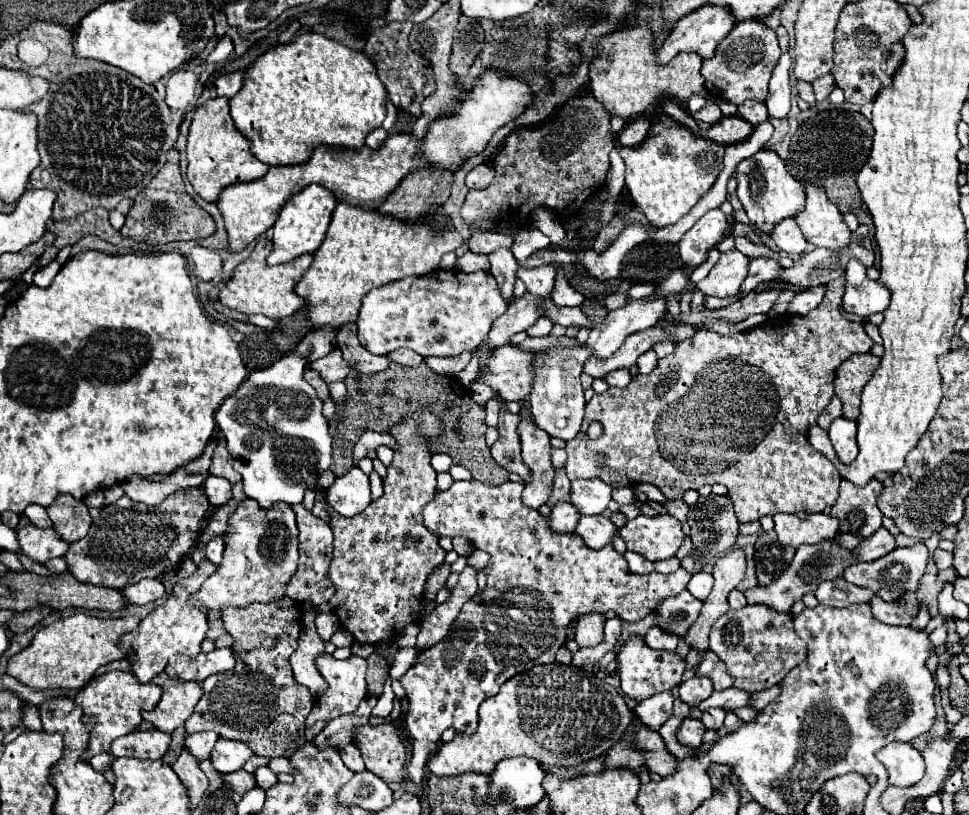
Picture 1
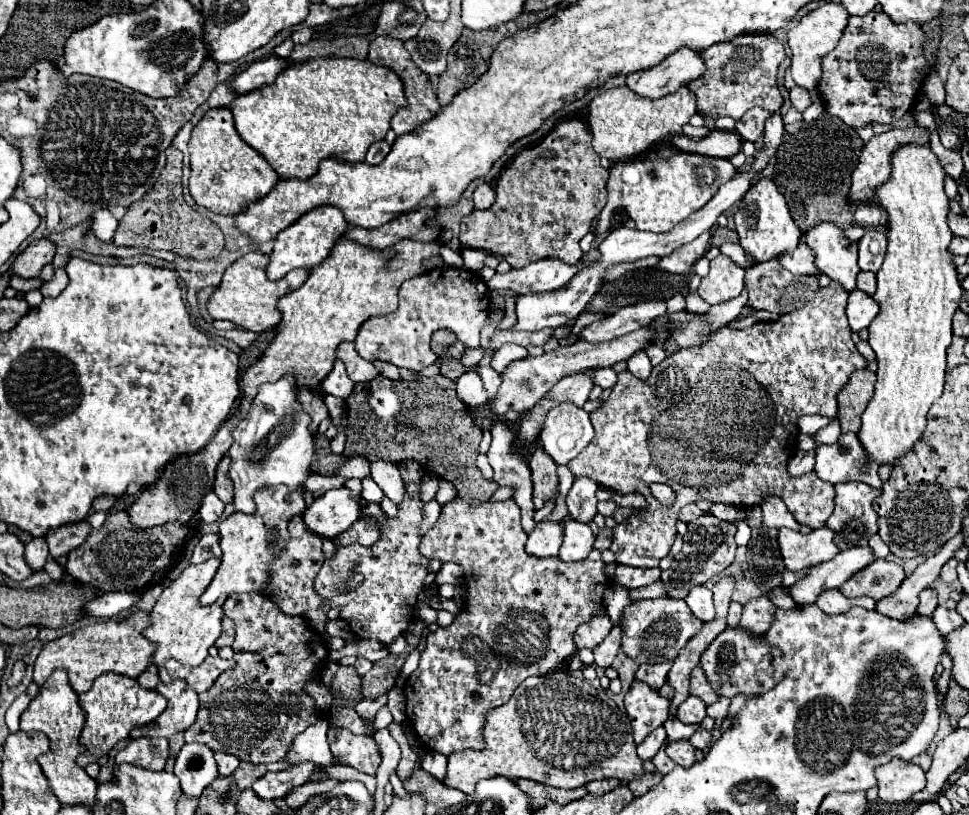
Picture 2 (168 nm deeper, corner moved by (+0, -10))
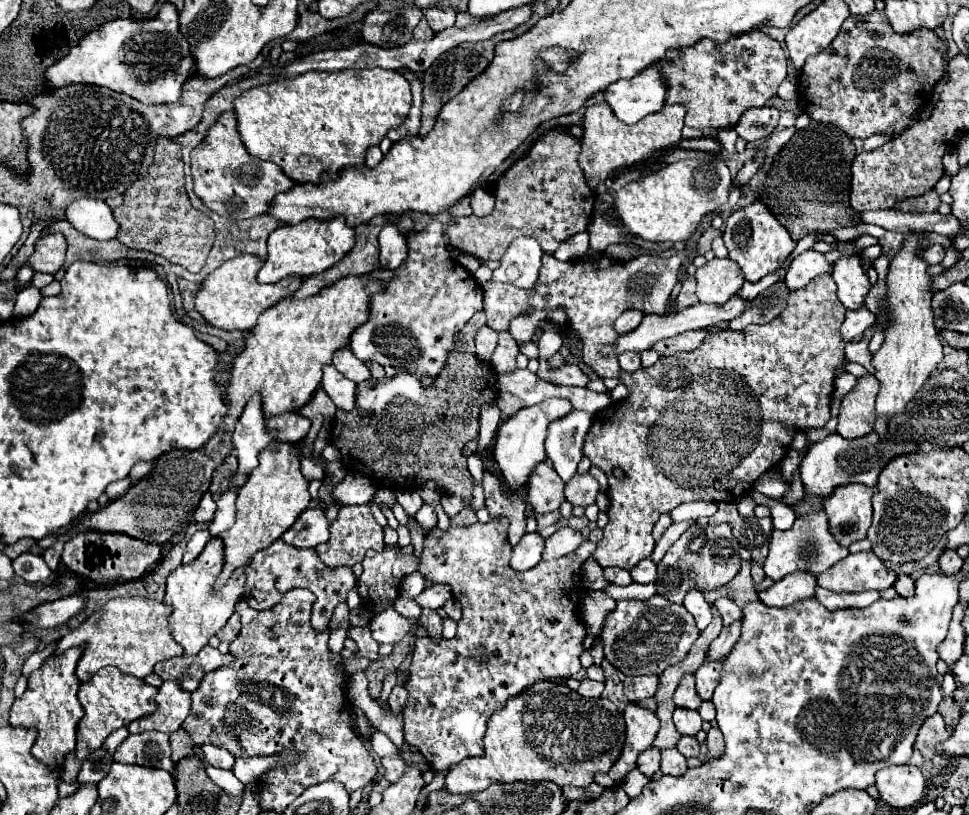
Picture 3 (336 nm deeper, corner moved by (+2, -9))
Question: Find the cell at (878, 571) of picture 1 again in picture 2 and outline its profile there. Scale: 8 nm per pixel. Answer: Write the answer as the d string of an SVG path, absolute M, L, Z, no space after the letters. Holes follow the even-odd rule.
M878 558L874 564L870 564L870 568L866 568L866 572L858 572L854 580L848 580L840 592L844 592L848 598L870 596L874 600L882 600L896 592L904 580L906 574L900 564Z

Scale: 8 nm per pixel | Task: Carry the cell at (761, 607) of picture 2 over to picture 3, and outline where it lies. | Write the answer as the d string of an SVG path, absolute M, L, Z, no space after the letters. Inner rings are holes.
M736 621L732 627L722 629L722 633L712 641L706 659L708 661L720 661L720 659L724 659L724 655L728 655L728 651L734 647L738 637L740 637L740 621Z

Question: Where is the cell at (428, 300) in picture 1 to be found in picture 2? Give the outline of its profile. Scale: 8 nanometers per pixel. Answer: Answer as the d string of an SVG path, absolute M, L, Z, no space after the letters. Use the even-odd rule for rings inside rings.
M436 268L414 280L406 280L400 288L400 306L386 316L368 318L354 340L356 352L370 362L384 360L398 368L422 370L436 362L430 348L430 338L436 330L452 330L466 348L480 346L480 330L490 310L488 286L470 270L464 268Z

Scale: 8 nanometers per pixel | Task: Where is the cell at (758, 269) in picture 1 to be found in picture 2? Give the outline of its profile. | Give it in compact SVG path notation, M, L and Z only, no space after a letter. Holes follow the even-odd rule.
M744 288L744 292L740 296L732 298L732 300L726 300L722 304L712 306L706 312L706 316L708 316L710 324L712 324L712 328L720 328L722 324L728 324L734 318L738 318L740 312L742 312L742 308L746 308L746 306L748 306L748 290Z

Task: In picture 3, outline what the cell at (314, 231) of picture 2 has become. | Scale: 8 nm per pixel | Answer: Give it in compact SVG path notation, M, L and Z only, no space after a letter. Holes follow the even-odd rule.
M342 217L328 219L324 223L318 221L300 221L296 225L280 225L268 237L268 257L264 267L258 273L260 283L276 283L288 275L298 275L302 279L310 275L318 275L338 263L354 245L354 229L346 225Z

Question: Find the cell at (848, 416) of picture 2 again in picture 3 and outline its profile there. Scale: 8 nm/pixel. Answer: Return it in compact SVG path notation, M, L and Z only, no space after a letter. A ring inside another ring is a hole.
M864 375L858 379L858 385L842 399L838 415L838 435L842 435L844 439L858 439L874 431L874 401L878 391L880 381L874 375Z

